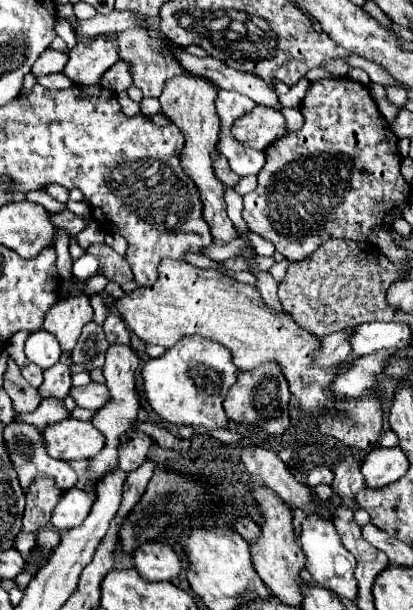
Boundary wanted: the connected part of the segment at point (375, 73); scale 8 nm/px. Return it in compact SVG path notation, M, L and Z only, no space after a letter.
M363 60L361 64L361 70L365 70L371 78L371 82L377 82L377 84L383 84L383 86L391 86L391 84L397 84L385 70L381 70L381 66L369 62L369 60Z

